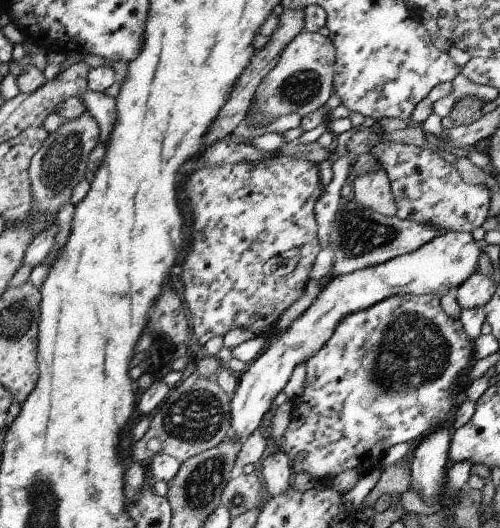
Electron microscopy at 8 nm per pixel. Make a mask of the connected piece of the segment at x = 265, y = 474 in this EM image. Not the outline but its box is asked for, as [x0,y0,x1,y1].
[257,452,293,497]

